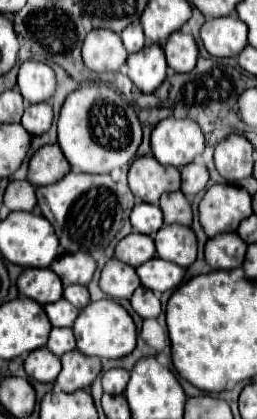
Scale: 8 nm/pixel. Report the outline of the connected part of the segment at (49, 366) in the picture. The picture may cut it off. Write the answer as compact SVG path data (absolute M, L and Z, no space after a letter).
M41 347L27 355L25 371L29 379L41 381L41 383L53 383L61 371L61 361L47 347Z

